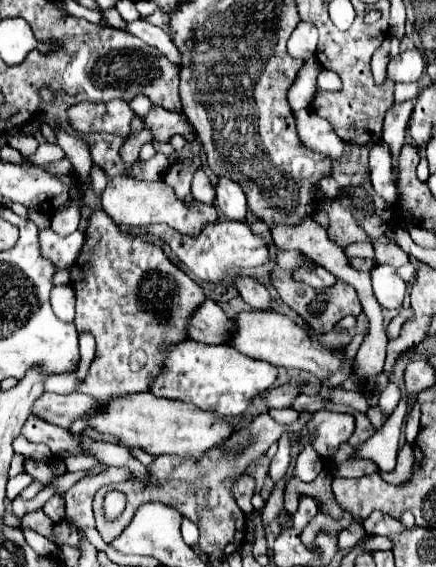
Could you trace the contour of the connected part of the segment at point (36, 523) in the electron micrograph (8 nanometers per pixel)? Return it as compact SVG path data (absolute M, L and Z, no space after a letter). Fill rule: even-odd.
M43 511L27 513L27 515L21 519L21 527L23 527L23 529L33 529L33 531L45 535L47 539L51 539L51 533L53 533L53 523L51 523L51 519L49 519Z

